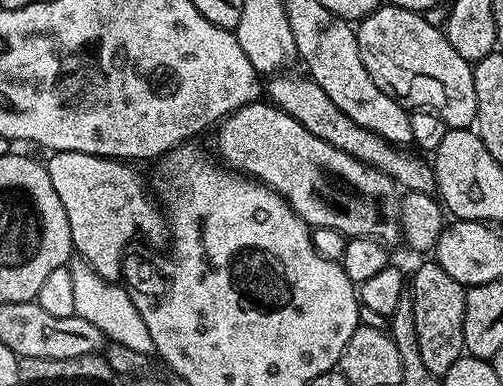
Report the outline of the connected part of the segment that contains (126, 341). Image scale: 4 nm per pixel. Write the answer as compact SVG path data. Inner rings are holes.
M83 260L73 261L70 269L74 276L74 314L76 317L94 324L94 328L104 333L109 343L134 348L134 352L139 354L155 355L154 340L150 340L150 328L146 328L142 316L138 316L138 308L134 308L134 300L130 300L128 291L123 285L108 282L98 276Z

